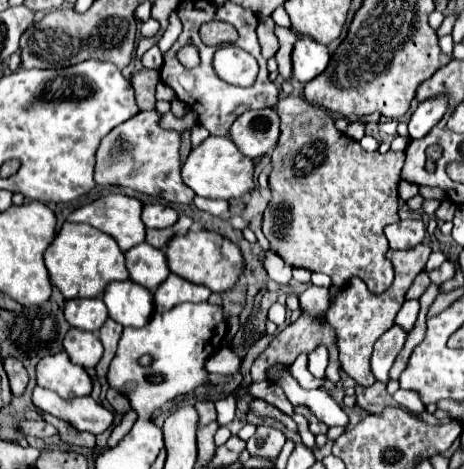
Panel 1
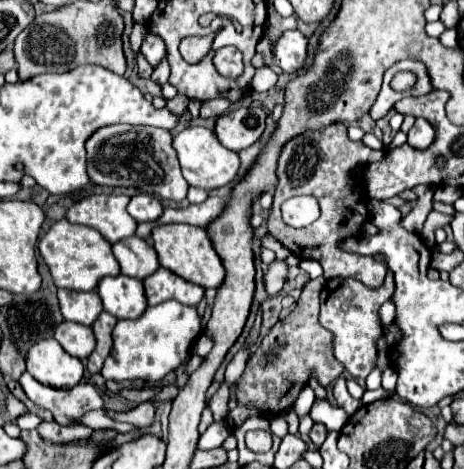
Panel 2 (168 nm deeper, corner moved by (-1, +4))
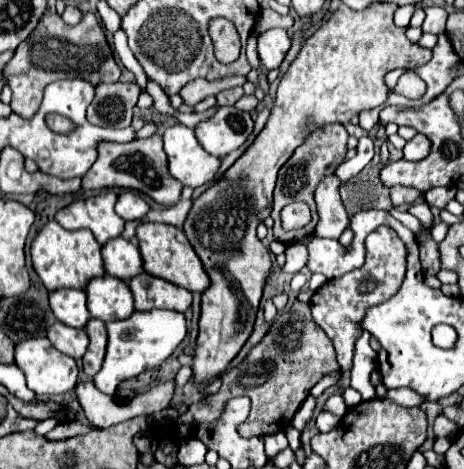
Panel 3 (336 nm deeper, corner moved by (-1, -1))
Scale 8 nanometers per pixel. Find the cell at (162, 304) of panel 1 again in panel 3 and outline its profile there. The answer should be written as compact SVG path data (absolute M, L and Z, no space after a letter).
M146 272L134 276L130 280L130 292L134 298L136 310L154 310L154 308L166 308L184 312L192 304L192 294L176 284L170 284L166 280L154 278Z

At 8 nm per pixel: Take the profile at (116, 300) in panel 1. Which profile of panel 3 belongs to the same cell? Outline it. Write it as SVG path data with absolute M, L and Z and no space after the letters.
M104 274L100 278L92 278L84 292L86 306L92 318L98 318L102 322L126 320L134 312L128 284L114 276Z

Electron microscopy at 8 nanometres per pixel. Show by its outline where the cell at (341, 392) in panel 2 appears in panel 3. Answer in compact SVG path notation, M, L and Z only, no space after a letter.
M322 412L318 418L316 418L316 428L320 432L330 432L334 426L338 426L340 418L334 416L334 414L328 414L328 412Z

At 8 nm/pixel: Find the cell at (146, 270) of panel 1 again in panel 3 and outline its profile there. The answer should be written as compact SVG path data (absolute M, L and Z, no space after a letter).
M122 236L102 244L102 260L110 276L116 276L126 282L144 272L138 246L130 240L124 240Z

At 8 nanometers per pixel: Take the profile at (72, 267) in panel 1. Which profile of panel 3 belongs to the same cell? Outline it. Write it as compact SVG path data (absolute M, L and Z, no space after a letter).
M50 220L48 224L42 226L42 230L36 234L30 246L30 256L32 256L32 266L36 274L40 276L42 284L46 286L48 292L60 290L60 288L86 288L86 284L96 278L104 276L104 262L100 254L100 244L94 240L90 230L64 230L58 226L56 220Z

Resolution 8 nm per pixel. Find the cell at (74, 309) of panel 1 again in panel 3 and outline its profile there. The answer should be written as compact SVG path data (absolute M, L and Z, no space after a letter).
M54 290L50 292L50 308L54 316L72 328L84 328L90 318L84 290Z

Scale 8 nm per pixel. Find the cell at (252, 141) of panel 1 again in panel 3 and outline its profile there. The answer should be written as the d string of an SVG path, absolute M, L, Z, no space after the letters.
M220 106L214 116L202 120L194 128L198 144L212 156L226 156L246 142L252 134L254 122L248 112L242 112L234 106Z

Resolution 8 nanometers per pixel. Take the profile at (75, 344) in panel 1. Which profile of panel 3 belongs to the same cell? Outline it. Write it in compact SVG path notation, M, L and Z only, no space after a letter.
M56 322L48 328L50 342L56 350L62 354L72 356L74 360L80 360L88 348L88 336L84 330L74 330L62 322Z

